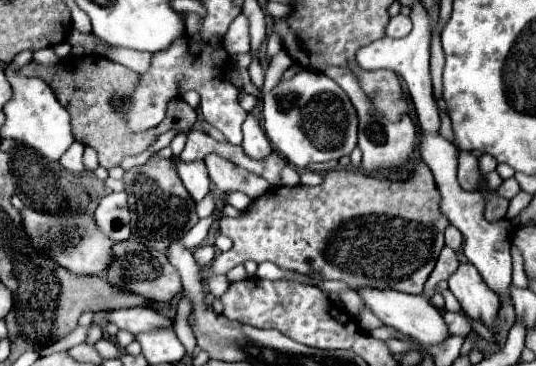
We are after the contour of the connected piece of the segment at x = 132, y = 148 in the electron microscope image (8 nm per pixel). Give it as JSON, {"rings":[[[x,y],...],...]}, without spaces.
{"rings":[[[71,54],[71,56],[59,60],[57,64],[51,64],[51,66],[45,66],[45,64],[31,60],[29,64],[25,64],[21,68],[21,74],[39,76],[51,86],[57,100],[71,116],[71,128],[73,128],[75,140],[95,148],[99,154],[99,166],[103,166],[105,170],[119,166],[121,160],[127,156],[141,154],[161,134],[165,134],[169,130],[189,132],[197,124],[197,112],[185,100],[171,100],[167,104],[165,120],[159,126],[149,128],[145,132],[129,130],[127,118],[125,118],[125,114],[129,110],[127,102],[129,102],[131,94],[135,92],[141,74],[123,66],[123,64],[117,64],[109,58],[105,58],[105,56],[97,56],[97,54],[73,56]]]}

